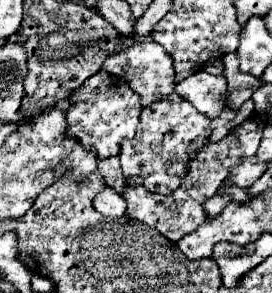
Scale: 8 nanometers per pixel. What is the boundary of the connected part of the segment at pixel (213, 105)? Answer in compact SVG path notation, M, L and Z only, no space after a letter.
M201 70L199 74L181 80L175 86L175 92L185 100L189 100L201 114L213 120L225 108L227 80L225 76L213 76Z

